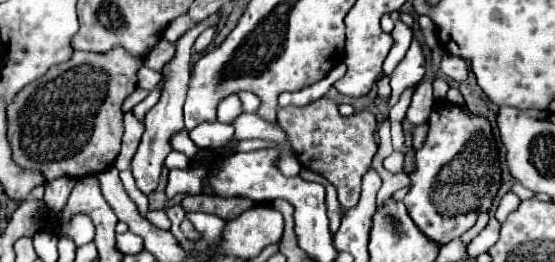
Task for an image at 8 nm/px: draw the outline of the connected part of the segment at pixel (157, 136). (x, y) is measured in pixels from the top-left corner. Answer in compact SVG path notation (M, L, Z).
M211 16L207 18L207 22L199 22L195 28L187 30L179 42L177 42L177 54L175 58L163 68L163 74L167 76L165 80L165 90L161 90L161 98L157 102L157 106L153 106L147 116L145 116L145 132L143 132L143 138L141 138L141 144L131 160L131 170L133 170L133 176L135 176L135 182L137 182L137 188L143 192L143 194L151 194L157 186L159 186L159 176L161 176L161 170L163 170L163 160L167 158L167 154L173 150L169 140L185 130L185 124L183 124L183 102L185 102L185 92L187 92L187 84L189 84L189 78L191 78L191 66L189 66L189 54L191 54L191 46L195 42L195 38L205 30L205 26L211 26L219 20L219 16Z

